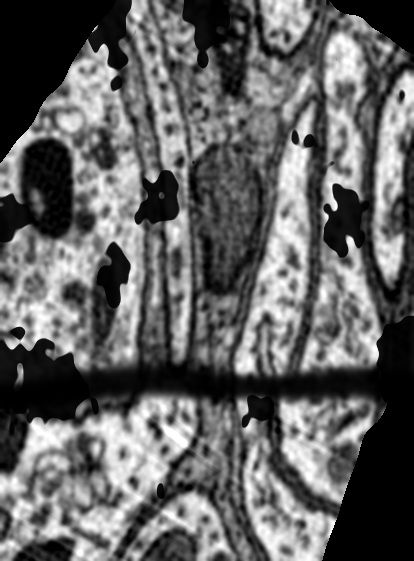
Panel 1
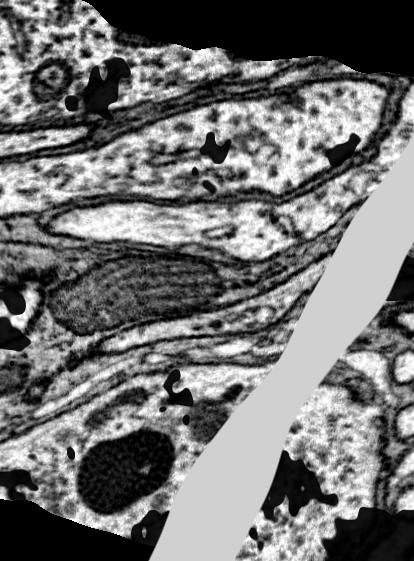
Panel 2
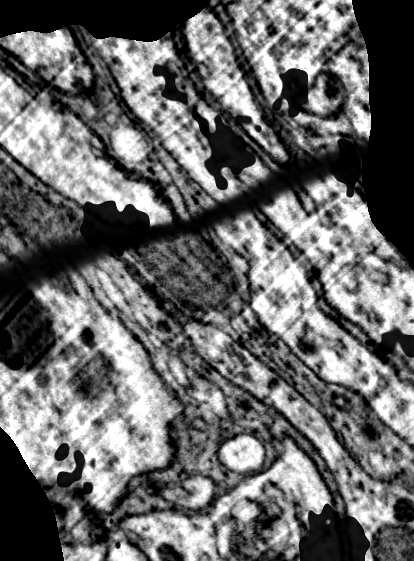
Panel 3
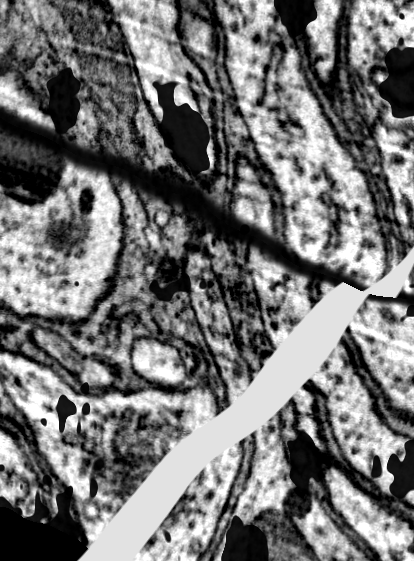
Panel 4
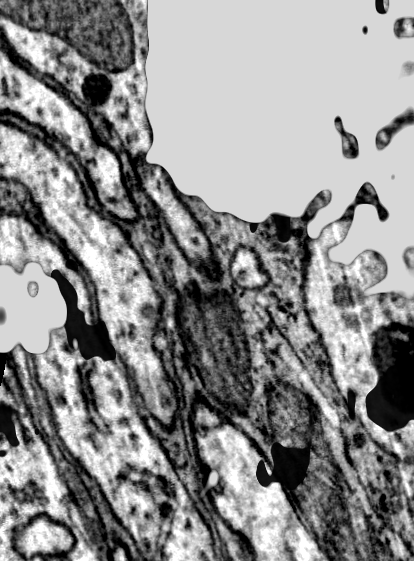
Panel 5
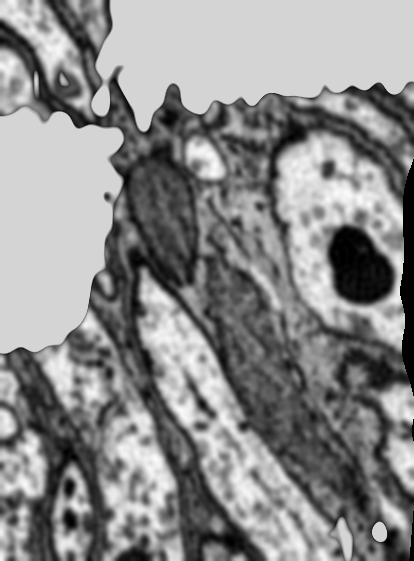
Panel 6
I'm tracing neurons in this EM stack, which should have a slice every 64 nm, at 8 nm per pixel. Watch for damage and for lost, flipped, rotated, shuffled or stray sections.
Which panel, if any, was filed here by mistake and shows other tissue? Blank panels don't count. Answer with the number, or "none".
none

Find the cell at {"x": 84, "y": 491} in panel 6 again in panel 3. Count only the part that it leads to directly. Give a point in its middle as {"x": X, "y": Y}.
{"x": 206, "y": 40}

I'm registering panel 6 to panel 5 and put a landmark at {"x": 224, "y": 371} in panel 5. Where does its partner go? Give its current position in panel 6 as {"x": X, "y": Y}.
{"x": 174, "y": 262}

